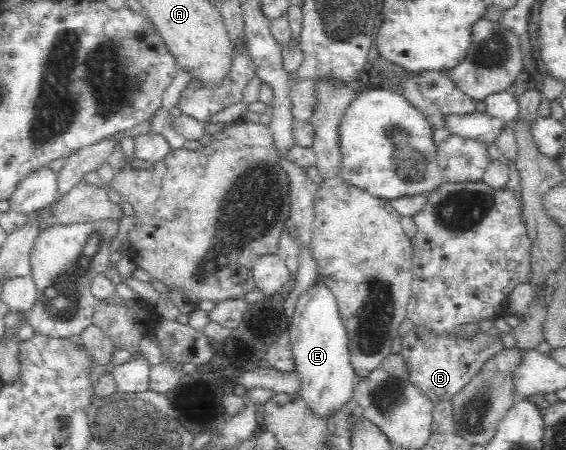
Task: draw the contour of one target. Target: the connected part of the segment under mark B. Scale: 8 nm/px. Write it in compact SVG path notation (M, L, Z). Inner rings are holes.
M414 325L401 337L401 351L399 352L402 361L404 361L404 369L406 369L406 379L412 387L418 388L422 395L426 395L426 399L430 400L432 406L439 403L452 403L455 395L462 393L471 381L486 367L487 362L492 361L500 352L504 350L504 339L502 335L492 335L478 330L474 336L470 338L462 338L457 336L454 331L438 333L434 329L426 328L426 325Z

